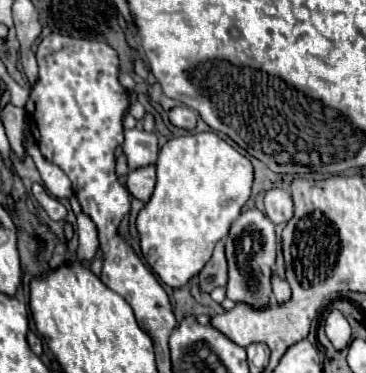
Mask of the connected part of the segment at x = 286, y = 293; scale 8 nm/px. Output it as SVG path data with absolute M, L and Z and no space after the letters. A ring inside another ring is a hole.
M273 274L273 278L271 278L271 286L273 286L273 298L275 298L279 304L283 304L283 302L289 300L289 296L291 296L291 288L289 288L289 284L287 284L283 278L279 278L277 274Z

